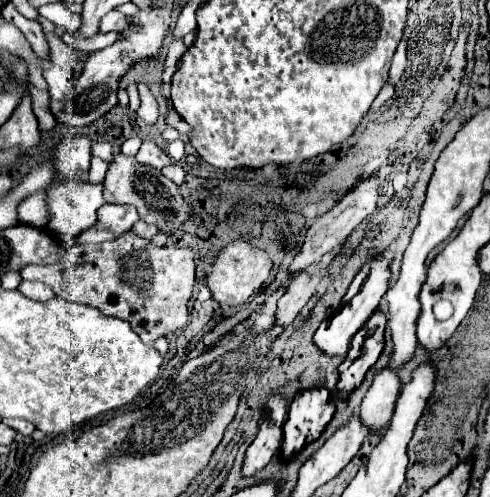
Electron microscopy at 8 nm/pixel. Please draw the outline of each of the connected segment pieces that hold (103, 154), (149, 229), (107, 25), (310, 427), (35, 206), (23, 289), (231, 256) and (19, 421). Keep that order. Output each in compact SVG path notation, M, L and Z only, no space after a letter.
M97 142L97 144L91 146L91 154L109 162L113 158L113 146L109 142Z
M139 220L139 222L135 224L133 232L139 232L139 236L143 236L143 238L153 238L155 234L159 234L159 228L157 228L155 224L147 224L147 222Z
M118 10L108 12L100 22L99 33L117 32L127 28L127 16Z
M325 386L301 390L291 406L285 422L281 456L291 458L297 450L321 436L335 412L335 400Z
M47 186L45 190L33 192L31 196L27 196L27 200L23 200L23 202L19 204L19 222L29 224L29 226L35 226L35 228L47 226L47 222L49 222L49 218L51 218L49 208L47 208L49 188L51 188L51 186Z
M23 280L17 290L19 290L23 296L27 296L27 298L31 298L31 300L41 300L41 302L47 302L47 300L51 300L51 298L55 296L55 294L51 292L51 288L47 288L47 286L41 284L41 282L27 282L27 280Z
M235 240L219 252L219 256L207 276L207 282L209 282L209 290L211 290L213 298L221 306L235 308L235 306L245 304L265 284L267 278L269 278L269 274L263 274L263 250L249 242Z
M3 418L3 422L5 422L7 426L11 426L11 428L15 428L15 430L17 430L19 434L23 434L23 436L31 436L33 430L35 430L35 426L33 426L31 422L23 420L23 418Z

